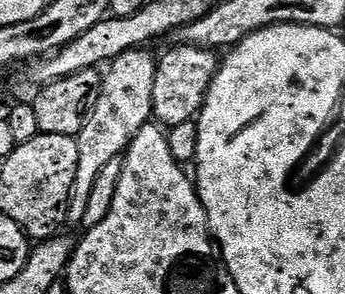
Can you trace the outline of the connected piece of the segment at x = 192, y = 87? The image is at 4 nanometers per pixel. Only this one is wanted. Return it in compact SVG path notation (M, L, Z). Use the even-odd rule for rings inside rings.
M181 44L175 45L175 47L175 50L168 51L163 58L159 57L154 68L153 117L166 128L197 119L198 112L206 99L208 88L218 75L220 65L219 55L215 51Z

